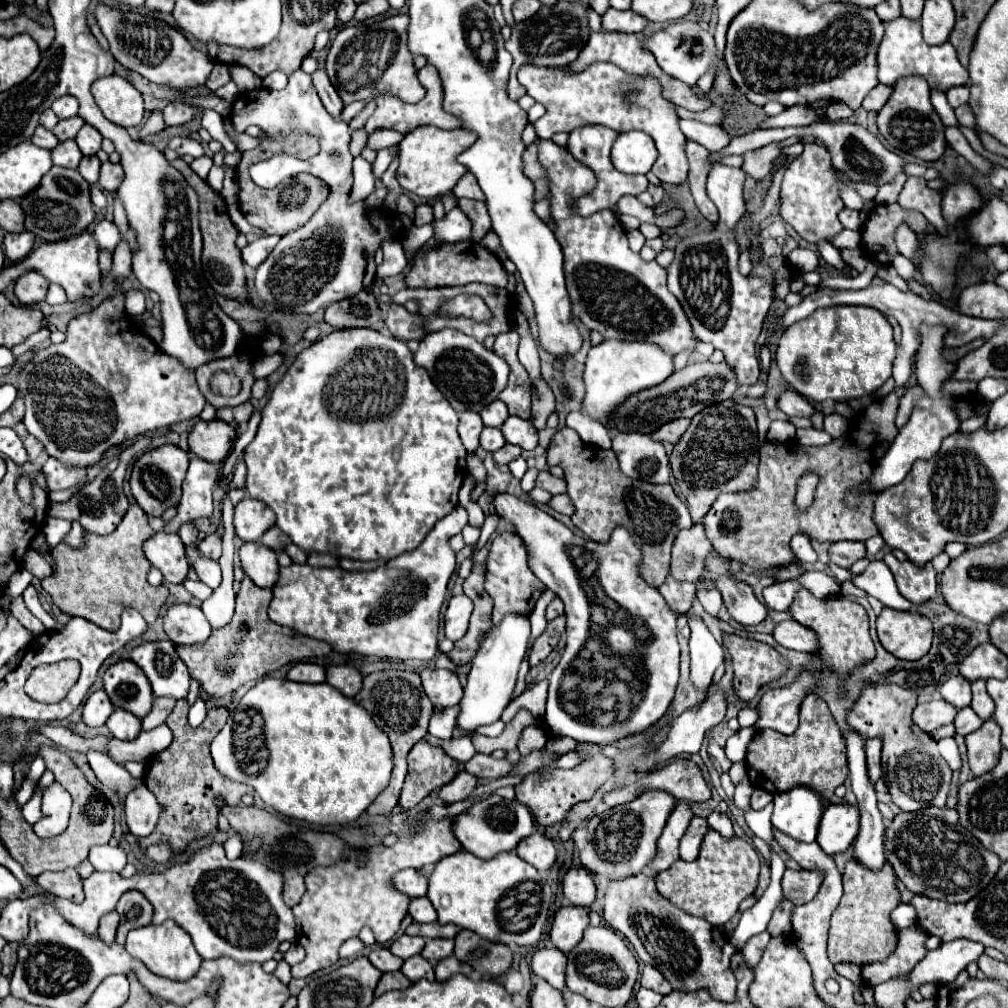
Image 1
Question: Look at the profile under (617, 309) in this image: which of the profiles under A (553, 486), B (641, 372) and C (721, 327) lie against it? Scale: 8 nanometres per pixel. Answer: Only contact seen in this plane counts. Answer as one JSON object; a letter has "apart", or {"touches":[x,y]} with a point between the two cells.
{"A":"apart","B":{"touches":[640,341]},"C":{"touches":[681,305]}}

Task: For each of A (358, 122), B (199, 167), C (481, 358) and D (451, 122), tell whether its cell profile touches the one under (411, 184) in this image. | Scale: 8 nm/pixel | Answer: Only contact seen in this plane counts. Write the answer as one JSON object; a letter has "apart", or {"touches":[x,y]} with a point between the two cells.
{"A":"apart","B":"apart","C":"apart","D":{"touches":[432,125]}}

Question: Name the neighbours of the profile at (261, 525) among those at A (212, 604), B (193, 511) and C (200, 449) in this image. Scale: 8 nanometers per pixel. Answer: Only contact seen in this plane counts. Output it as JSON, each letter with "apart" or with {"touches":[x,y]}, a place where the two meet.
{"A":{"touches":[232,520]},"B":"apart","C":"apart"}

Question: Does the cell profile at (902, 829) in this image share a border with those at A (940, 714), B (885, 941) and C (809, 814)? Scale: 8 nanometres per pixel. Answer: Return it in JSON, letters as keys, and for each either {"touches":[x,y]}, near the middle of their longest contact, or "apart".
{"A":"apart","B":{"touches":[892,869]},"C":"apart"}

